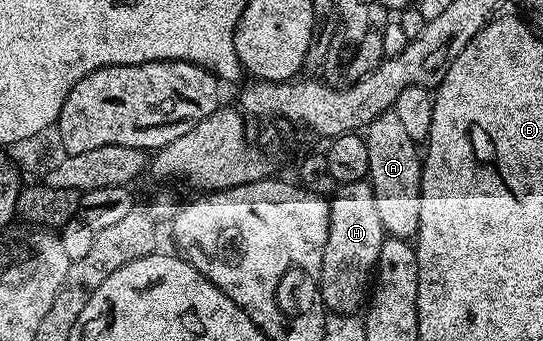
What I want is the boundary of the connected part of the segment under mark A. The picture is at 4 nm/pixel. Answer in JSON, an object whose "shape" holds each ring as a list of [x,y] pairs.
{"shape":[[[392,109],[375,117],[364,128],[363,138],[367,145],[369,162],[368,182],[375,193],[375,206],[379,209],[379,221],[383,221],[386,236],[412,240],[419,229],[419,205],[421,204],[422,152],[411,141],[405,126]]]}

